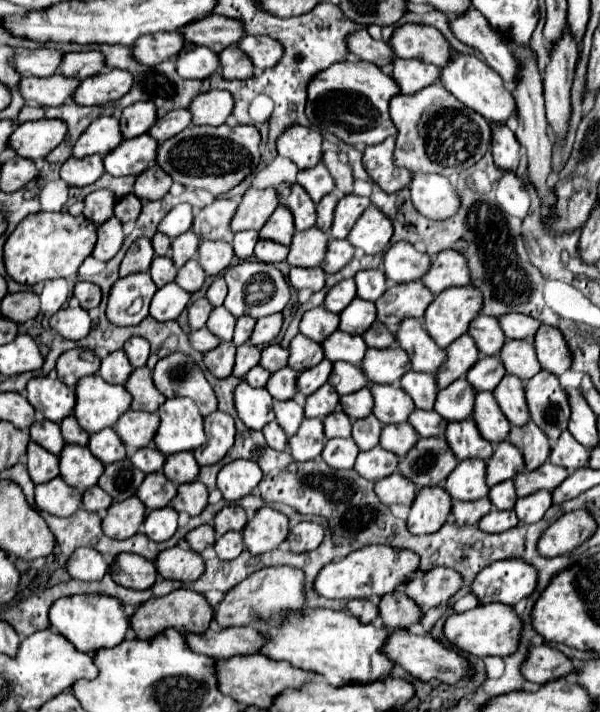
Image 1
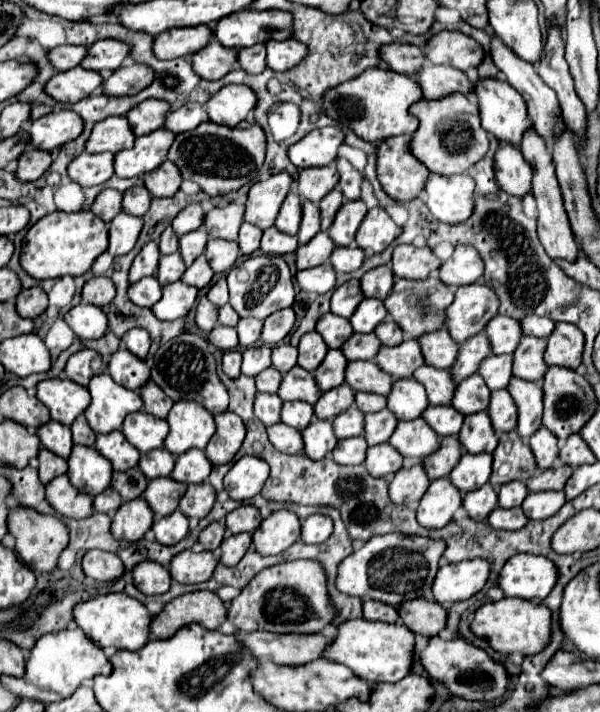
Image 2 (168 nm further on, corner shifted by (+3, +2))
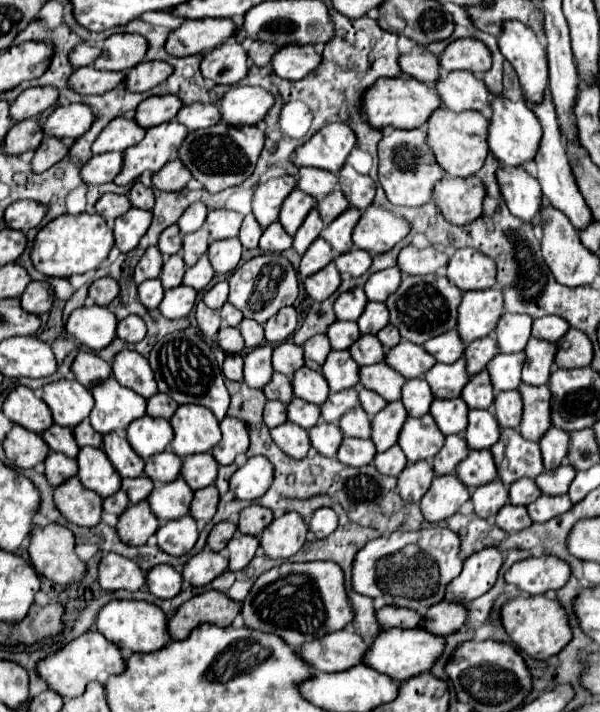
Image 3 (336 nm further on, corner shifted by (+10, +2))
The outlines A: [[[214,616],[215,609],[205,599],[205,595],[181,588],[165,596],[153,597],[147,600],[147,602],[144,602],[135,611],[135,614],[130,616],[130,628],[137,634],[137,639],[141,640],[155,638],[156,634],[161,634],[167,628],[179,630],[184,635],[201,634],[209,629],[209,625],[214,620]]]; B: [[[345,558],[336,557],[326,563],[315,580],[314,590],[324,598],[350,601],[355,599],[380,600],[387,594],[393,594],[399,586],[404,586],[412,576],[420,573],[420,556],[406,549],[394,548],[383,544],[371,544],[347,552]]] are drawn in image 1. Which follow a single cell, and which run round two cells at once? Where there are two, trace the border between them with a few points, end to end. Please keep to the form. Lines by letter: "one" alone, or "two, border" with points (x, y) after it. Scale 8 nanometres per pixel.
A: one
B: one

